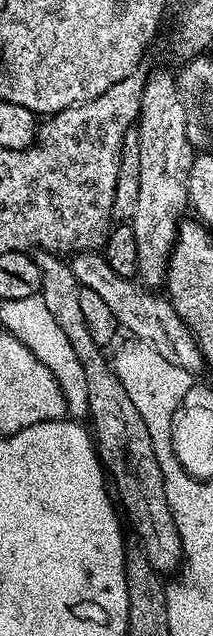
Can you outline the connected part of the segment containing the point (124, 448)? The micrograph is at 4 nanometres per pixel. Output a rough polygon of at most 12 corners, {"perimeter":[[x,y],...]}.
{"perimeter":[[32,250],[38,295],[84,366],[93,438],[154,571],[181,533],[153,437],[89,337],[70,262]]}

